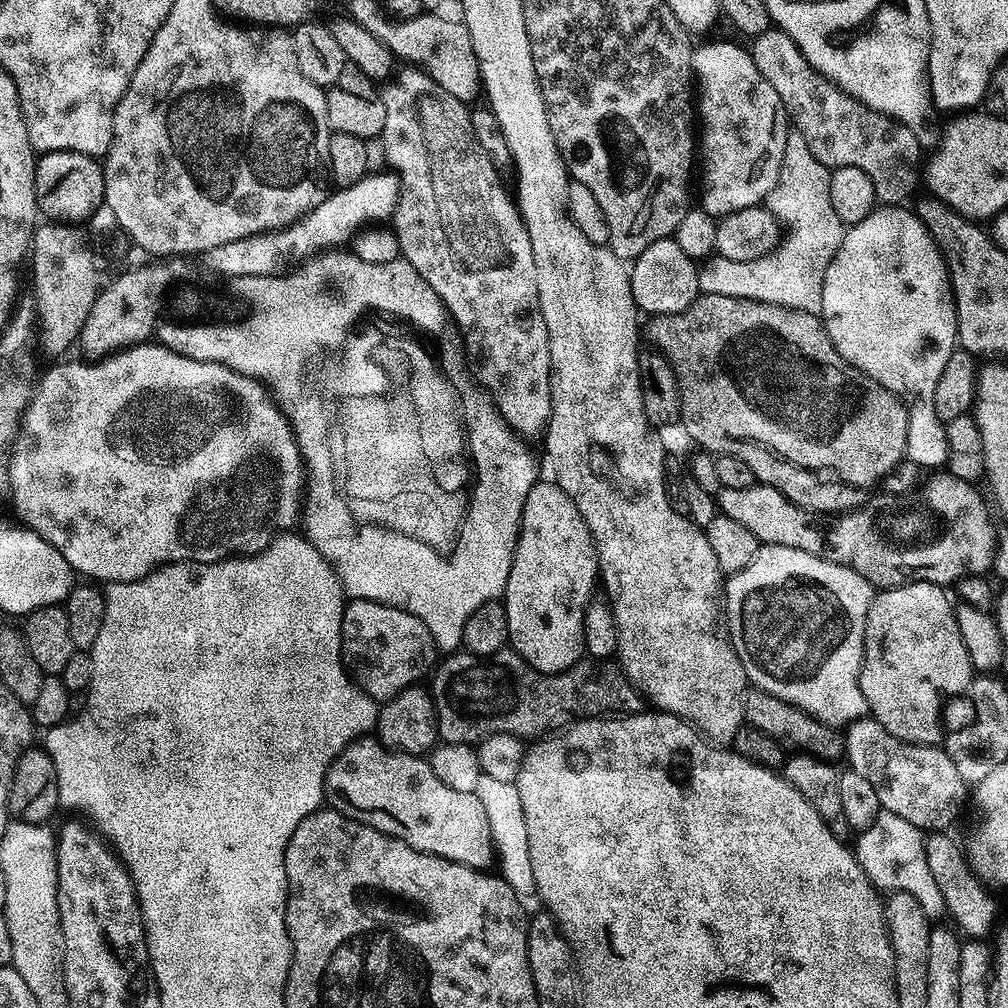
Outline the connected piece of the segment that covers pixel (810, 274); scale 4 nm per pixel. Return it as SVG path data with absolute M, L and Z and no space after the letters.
M793 139L786 146L780 177L766 201L768 211L781 225L786 226L786 235L769 256L759 256L746 262L730 262L730 258L716 254L703 261L698 268L701 293L761 300L767 304L781 304L819 314L822 310L824 275L838 246L842 246L846 231L842 218L838 218L834 211L834 202L830 202L831 177L830 169L810 154L803 140Z

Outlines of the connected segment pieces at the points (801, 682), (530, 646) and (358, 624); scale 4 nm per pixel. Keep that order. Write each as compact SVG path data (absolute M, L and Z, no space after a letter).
M790 546L760 547L745 568L727 577L722 588L726 632L748 675L749 685L774 694L774 698L782 698L782 702L790 702L837 730L865 719L869 711L860 689L860 663L864 657L866 614L873 595L874 588L866 578L844 565Z
M537 479L526 494L524 508L520 511L520 536L516 540L516 553L512 561L510 561L509 568L512 569L506 572L506 579L503 581L504 595L502 603L508 619L508 638L511 651L516 652L529 666L539 672L565 672L570 666L579 664L584 652L584 608L588 605L588 601L593 595L592 587L595 584L597 587L598 584L598 561L596 559L596 544L592 540L592 532L586 526L578 506L570 498L570 494L566 494L566 490L562 490L559 483L552 481L551 484L548 480Z
M349 599L342 614L340 659L357 688L377 702L387 702L404 688L411 688L424 672L424 655L432 635L413 612L373 600Z

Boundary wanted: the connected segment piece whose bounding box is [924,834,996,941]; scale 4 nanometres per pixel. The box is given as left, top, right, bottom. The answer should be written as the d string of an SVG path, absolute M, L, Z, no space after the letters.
M932 834L924 841L926 859L930 864L930 871L934 874L934 879L938 882L938 888L942 892L947 915L949 917L952 915L956 919L957 926L955 925L955 927L961 933L964 931L965 937L983 941L988 938L984 936L990 935L992 927L996 924L996 900L988 893L991 891L973 876L961 845L959 848L946 835L948 834Z

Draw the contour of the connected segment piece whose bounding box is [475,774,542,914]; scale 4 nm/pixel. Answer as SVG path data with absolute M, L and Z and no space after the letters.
M481 774L475 790L478 802L482 802L482 807L486 809L486 819L490 822L490 834L495 851L498 853L498 864L500 860L499 875L504 877L508 885L514 890L520 905L525 913L536 914L541 911L540 896L536 893L536 883L534 882L534 869L530 866L530 841L526 835L526 814L522 814L522 798L518 798L518 790L513 782L502 782L499 778L492 778Z

